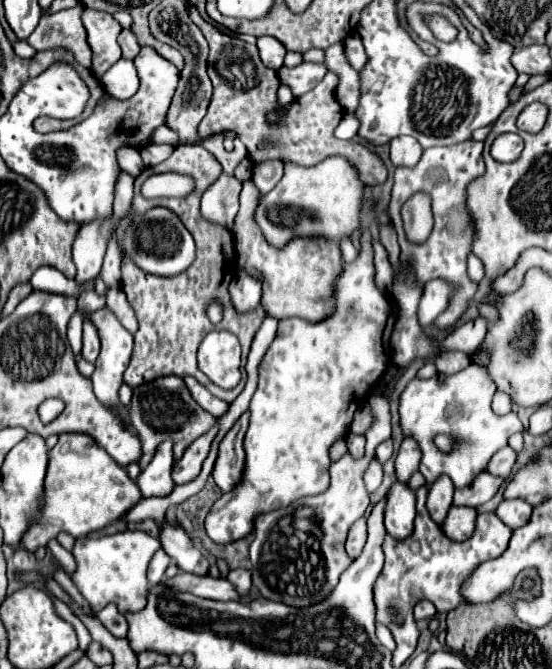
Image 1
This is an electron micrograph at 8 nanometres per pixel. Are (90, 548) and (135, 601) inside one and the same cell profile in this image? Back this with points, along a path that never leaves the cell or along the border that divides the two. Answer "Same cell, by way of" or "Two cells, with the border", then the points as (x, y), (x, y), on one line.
Same cell, by way of (114, 575)

